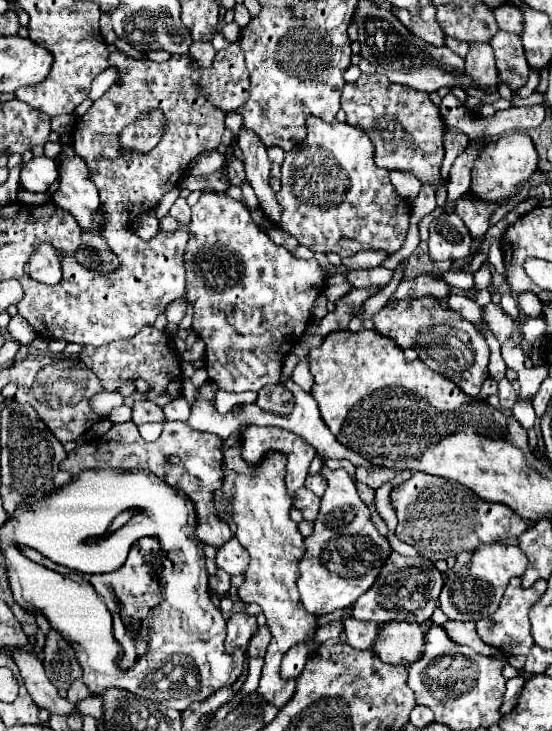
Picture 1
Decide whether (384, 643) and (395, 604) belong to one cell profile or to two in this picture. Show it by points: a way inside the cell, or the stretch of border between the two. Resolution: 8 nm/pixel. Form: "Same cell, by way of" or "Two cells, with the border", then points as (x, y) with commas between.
Two cells, with the border (378, 625), (392, 621), (414, 622), (415, 624), (420, 625)

